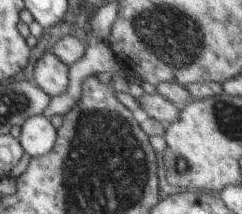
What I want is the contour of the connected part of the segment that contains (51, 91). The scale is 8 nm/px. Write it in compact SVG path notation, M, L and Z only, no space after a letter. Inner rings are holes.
M51 51L45 52L35 65L32 80L47 96L61 96L69 85L69 67Z

